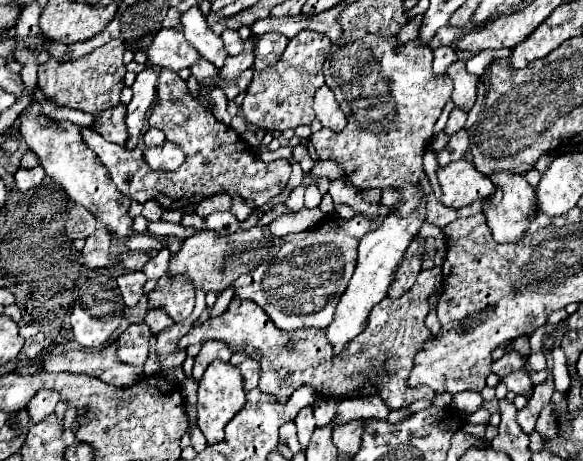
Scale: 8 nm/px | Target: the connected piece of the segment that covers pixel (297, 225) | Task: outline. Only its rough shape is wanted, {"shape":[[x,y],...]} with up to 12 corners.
{"shape":[[301,208],[269,224],[273,236],[313,228],[323,218],[319,208]]}

